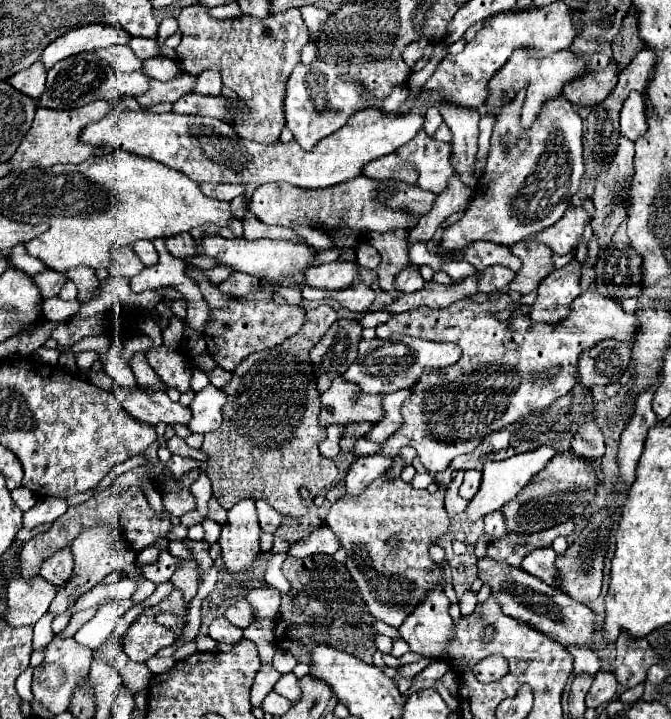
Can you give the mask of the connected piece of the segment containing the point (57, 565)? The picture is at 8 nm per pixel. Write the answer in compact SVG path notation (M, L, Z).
M71 545L63 547L61 551L53 553L45 563L41 563L41 577L45 577L53 585L63 585L69 579L69 573L73 571L73 553Z

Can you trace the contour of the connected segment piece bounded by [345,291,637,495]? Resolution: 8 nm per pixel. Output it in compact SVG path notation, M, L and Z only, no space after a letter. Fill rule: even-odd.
M493 291L487 295L487 301L475 303L473 299L459 299L453 305L445 309L431 309L431 307L419 307L409 313L391 315L391 319L377 327L379 337L391 337L393 333L401 335L413 335L423 337L429 341L453 341L461 347L461 359L443 371L425 371L421 379L409 389L413 395L409 395L409 403L401 407L401 415L405 423L401 425L401 431L397 431L393 437L389 437L385 443L381 443L379 453L359 457L355 459L345 475L347 493L359 495L369 481L373 481L377 475L385 473L395 457L401 453L405 445L411 445L417 449L421 463L429 473L443 471L455 457L471 453L489 433L499 431L501 427L509 427L517 421L521 421L525 415L533 411L547 409L555 399L567 395L575 385L575 371L581 351L593 347L595 343L603 339L617 339L631 345L633 331L637 329L637 319L633 313L625 313L619 305L619 301L603 297L597 291L585 291L571 303L571 313L565 317L565 321L549 325L549 323L533 323L529 315L521 313L521 305L515 303L509 293ZM509 311L509 319L499 321L499 313Z

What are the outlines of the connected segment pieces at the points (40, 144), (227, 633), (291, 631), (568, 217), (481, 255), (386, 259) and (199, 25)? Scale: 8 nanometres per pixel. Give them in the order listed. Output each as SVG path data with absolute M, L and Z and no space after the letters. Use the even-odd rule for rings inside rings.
M105 99L93 101L93 103L79 107L79 109L65 109L65 111L47 109L47 107L39 105L35 111L35 119L33 119L31 129L27 131L27 135L23 137L15 155L11 157L11 171L19 173L19 171L25 171L31 167L51 167L55 163L81 163L89 157L93 157L97 147L87 145L87 143L83 145L79 141L79 135L87 123L95 123L95 121L103 119L113 109L115 109L115 105Z
M217 617L209 625L209 637L213 637L219 643L229 643L235 645L243 639L243 629L233 627L225 617Z
M287 555L283 563L283 575L291 583L289 593L281 593L281 611L275 619L273 635L275 645L283 651L289 651L299 663L311 663L309 649L317 643L327 643L345 653L359 657L365 663L373 663L373 653L377 651L373 643L375 629L371 627L375 617L369 615L367 605L357 591L347 567L337 563L331 555L311 555L305 559L295 559ZM297 595L307 595L309 601L303 611L297 611L293 599Z
M569 205L565 215L557 221L557 225L547 227L545 231L541 231L541 235L535 235L535 239L539 243L545 243L557 255L573 253L577 249L577 239L583 233L587 221L589 215L585 213L583 207Z
M477 241L471 243L469 247L465 247L465 251L457 253L457 255L449 255L441 251L441 245L437 245L437 257L441 257L443 261L469 261L471 265L475 265L477 271L491 267L491 265L503 265L509 267L511 271L519 271L521 261L509 251L509 247L505 245L497 245L497 243L489 243L489 241Z
M397 229L397 231L389 231L385 235L367 235L367 241L381 253L383 261L377 267L379 273L379 285L381 289L389 291L393 297L397 297L399 293L395 293L393 289L393 277L409 263L407 259L407 237L409 237L409 229Z
M201 5L183 7L177 17L183 41L177 47L181 69L191 75L217 65L221 67L223 85L233 89L237 97L253 111L239 117L233 127L239 137L257 143L273 143L279 139L285 127L283 117L283 97L289 71L301 61L301 49L309 41L307 25L301 17L301 9L289 9L285 13L269 15L267 19L257 19L245 15L243 19L213 19Z

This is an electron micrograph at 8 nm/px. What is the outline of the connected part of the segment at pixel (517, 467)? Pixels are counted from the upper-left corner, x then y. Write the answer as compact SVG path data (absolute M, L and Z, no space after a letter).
M541 445L537 451L527 451L527 453L519 453L519 455L513 455L505 461L487 461L483 465L483 479L481 479L481 487L475 495L473 501L469 501L469 505L465 507L465 517L467 521L477 521L481 517L485 517L487 513L491 511L497 511L501 509L507 501L511 501L529 481L535 473L539 473L549 461L551 457L555 455L555 449L547 447L547 445Z

